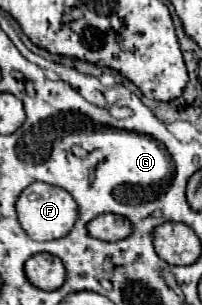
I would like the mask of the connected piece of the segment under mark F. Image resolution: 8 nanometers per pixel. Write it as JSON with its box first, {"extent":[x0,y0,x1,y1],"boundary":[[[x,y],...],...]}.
{"extent":[16,182,78,240],"boundary":[[[34,182],[26,186],[16,200],[16,212],[18,212],[20,226],[32,240],[56,240],[66,236],[72,230],[72,224],[76,222],[78,216],[74,198],[64,188],[46,182]]]}

